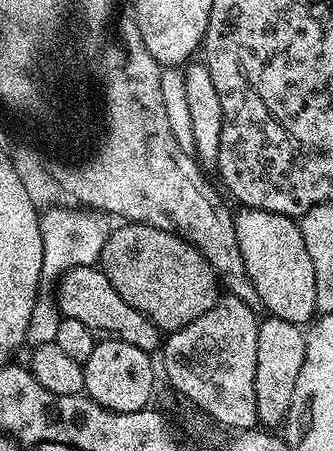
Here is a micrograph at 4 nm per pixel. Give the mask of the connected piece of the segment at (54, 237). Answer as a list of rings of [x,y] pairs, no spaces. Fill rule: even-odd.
[[[56,204],[40,215],[42,264],[39,289],[41,295],[35,299],[33,313],[29,316],[29,328],[26,329],[26,343],[33,348],[56,340],[62,314],[59,312],[59,306],[52,292],[61,275],[74,267],[94,265],[102,257],[105,240],[113,229],[110,219],[99,211],[79,206],[67,208],[63,205]]]

